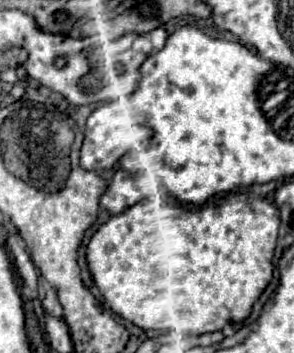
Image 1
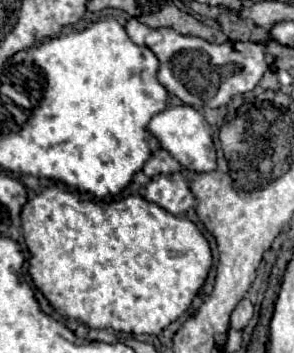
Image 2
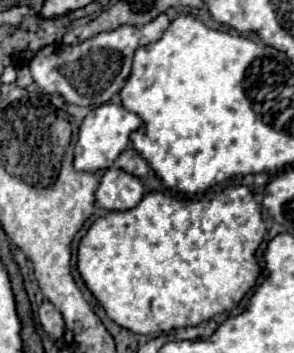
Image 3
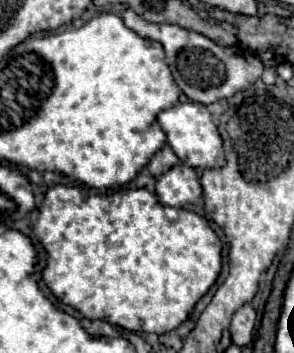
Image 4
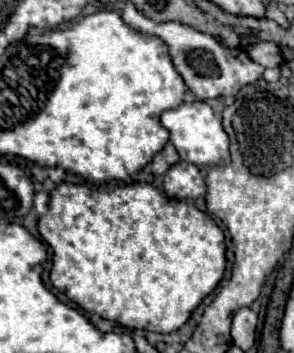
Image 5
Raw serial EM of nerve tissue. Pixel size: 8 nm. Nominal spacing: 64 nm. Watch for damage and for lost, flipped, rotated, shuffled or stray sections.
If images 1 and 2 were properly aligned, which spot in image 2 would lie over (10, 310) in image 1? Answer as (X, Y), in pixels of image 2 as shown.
(282, 314)

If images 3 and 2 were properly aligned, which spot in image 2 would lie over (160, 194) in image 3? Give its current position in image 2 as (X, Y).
(133, 194)

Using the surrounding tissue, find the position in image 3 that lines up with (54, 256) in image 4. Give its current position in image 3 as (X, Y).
(239, 256)

